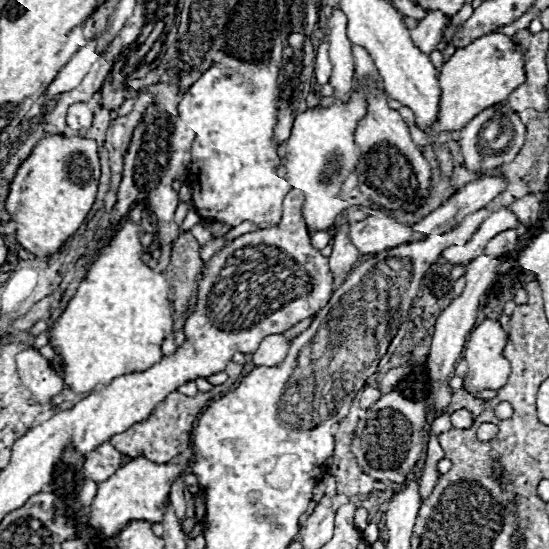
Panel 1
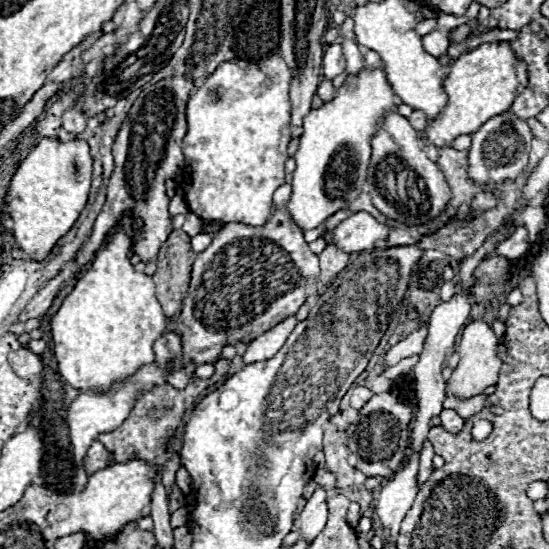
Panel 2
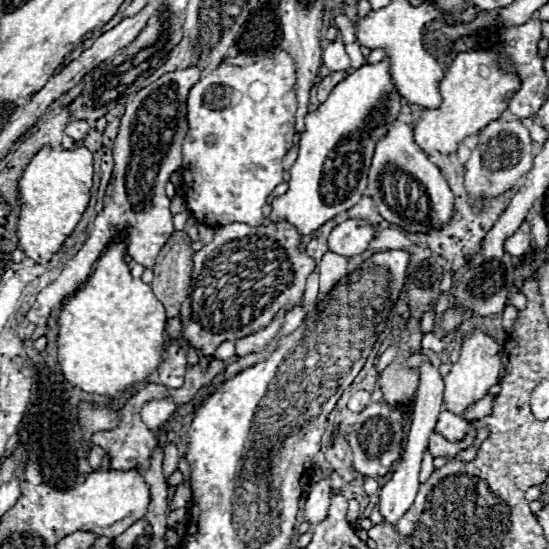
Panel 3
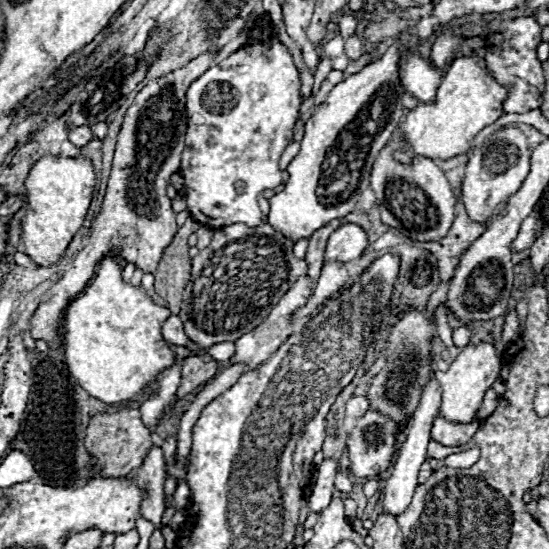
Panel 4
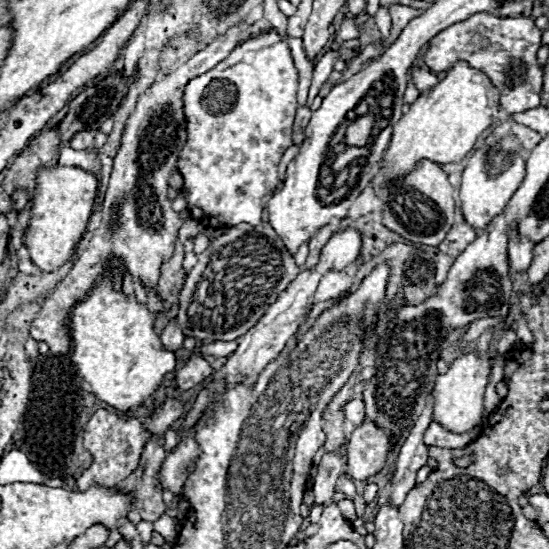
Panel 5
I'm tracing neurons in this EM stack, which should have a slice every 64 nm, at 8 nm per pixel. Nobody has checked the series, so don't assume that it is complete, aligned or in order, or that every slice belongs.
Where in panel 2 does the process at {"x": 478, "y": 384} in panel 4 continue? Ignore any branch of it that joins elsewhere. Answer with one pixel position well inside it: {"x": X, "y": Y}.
{"x": 480, "y": 365}

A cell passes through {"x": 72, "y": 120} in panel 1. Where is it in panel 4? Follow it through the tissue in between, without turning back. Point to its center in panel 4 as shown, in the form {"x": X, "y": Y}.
{"x": 80, "y": 137}

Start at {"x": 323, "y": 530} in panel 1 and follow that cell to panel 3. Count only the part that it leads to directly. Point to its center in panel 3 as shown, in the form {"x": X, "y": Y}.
{"x": 318, "y": 502}

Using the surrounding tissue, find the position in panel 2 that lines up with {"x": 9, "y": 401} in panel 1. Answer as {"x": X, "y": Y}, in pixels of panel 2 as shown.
{"x": 1, "y": 397}

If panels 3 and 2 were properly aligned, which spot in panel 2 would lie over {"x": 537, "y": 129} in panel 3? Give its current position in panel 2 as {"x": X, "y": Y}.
{"x": 537, "y": 129}

